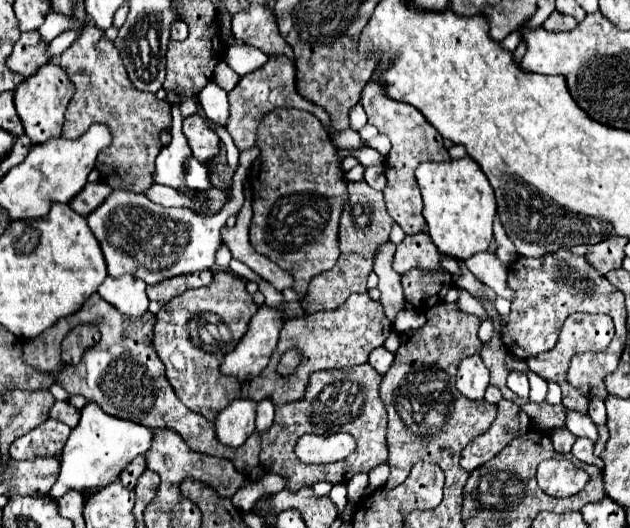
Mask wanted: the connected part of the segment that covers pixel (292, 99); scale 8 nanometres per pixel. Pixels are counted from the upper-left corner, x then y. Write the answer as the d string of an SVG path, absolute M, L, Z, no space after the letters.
M268 55L268 63L262 65L260 69L252 71L250 75L244 75L240 79L240 83L236 85L236 89L228 95L230 99L230 119L228 119L228 133L232 135L234 145L238 147L238 151L246 151L252 149L256 145L256 131L258 131L258 123L262 121L262 117L266 113L270 113L276 107L294 107L294 109L304 109L314 113L322 125L330 131L330 117L326 115L326 111L322 111L320 107L312 105L310 101L302 99L294 87L296 81L296 69L292 59L288 59L286 55Z

